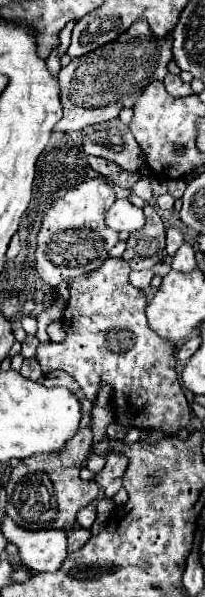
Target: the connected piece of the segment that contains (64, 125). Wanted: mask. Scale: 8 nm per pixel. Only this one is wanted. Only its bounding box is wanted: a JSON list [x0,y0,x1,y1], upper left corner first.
[55,19,173,131]

